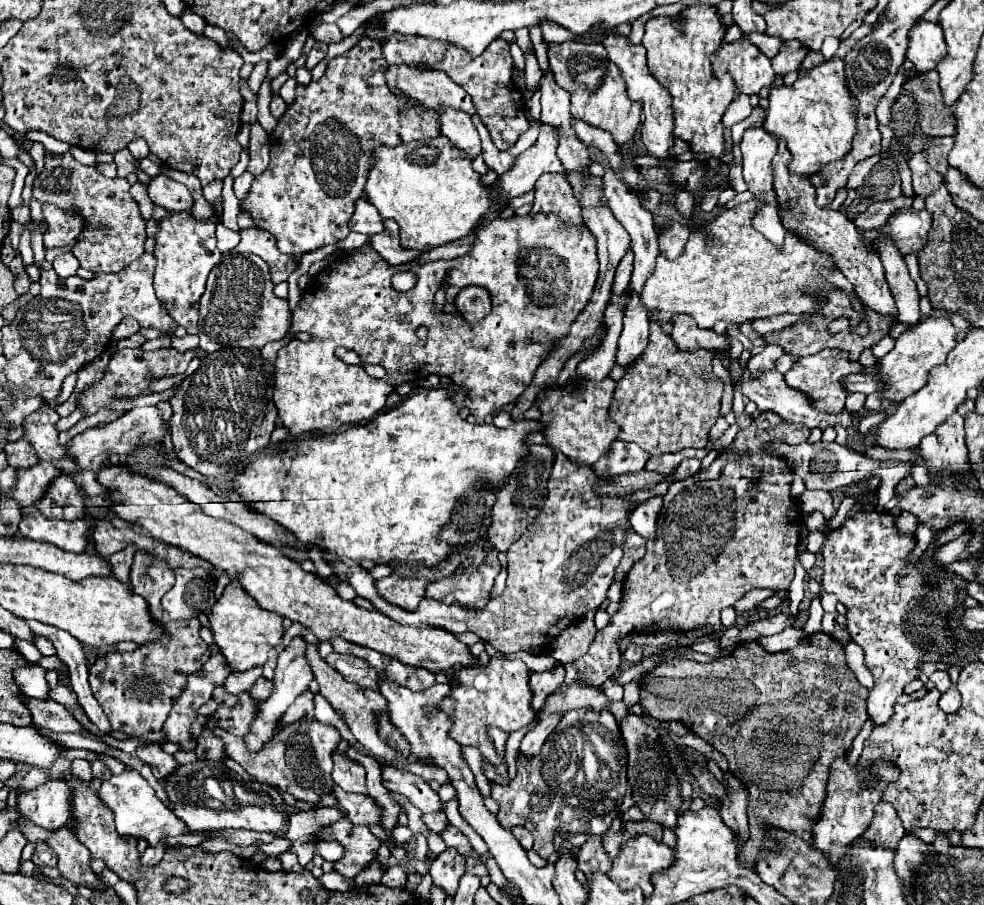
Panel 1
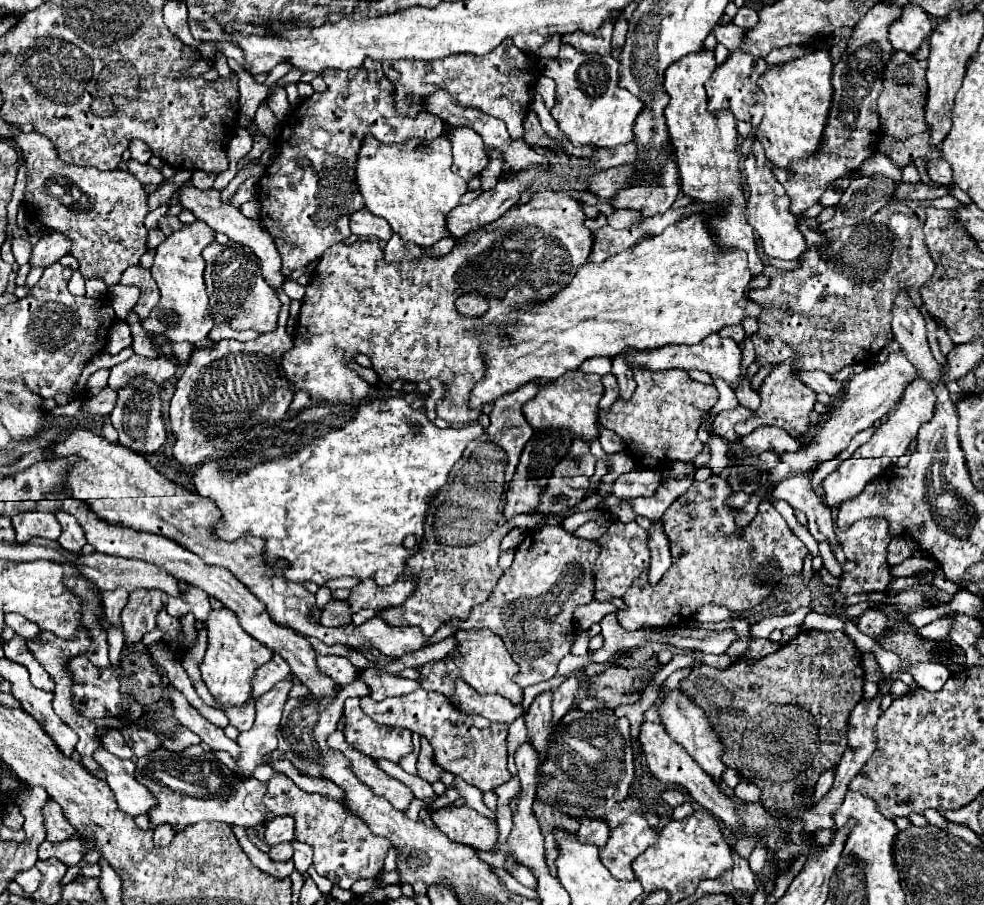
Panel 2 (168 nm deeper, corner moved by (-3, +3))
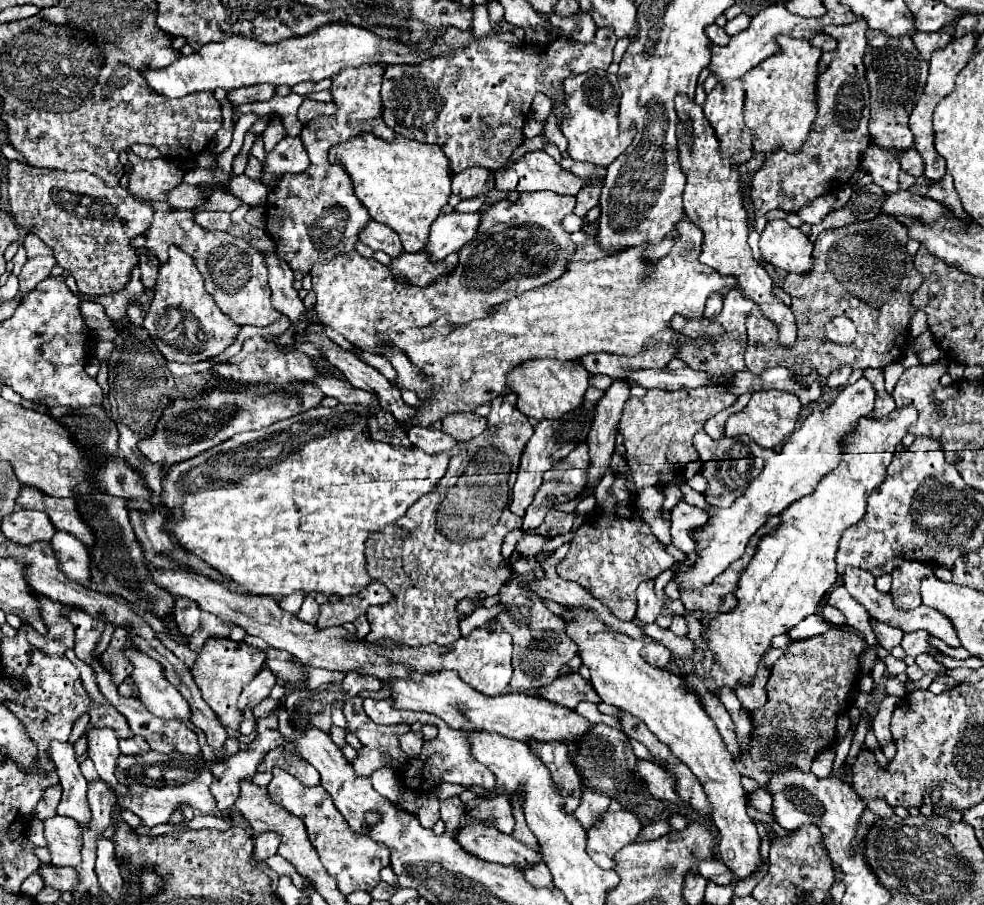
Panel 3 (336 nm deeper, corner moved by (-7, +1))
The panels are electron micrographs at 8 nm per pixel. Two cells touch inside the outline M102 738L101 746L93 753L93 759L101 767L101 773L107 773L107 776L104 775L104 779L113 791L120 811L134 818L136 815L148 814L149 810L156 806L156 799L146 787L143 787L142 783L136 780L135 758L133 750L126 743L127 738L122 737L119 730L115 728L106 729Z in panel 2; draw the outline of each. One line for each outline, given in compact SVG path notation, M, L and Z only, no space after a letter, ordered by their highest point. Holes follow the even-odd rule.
M106 729L102 738L101 745L109 752L112 752L113 755L124 759L135 760L133 750L126 743L127 738L122 737L118 729Z
M102 745L94 751L93 759L101 767L101 773L107 773L104 779L113 791L120 811L135 818L148 814L156 806L151 792L136 780L134 760L117 757Z

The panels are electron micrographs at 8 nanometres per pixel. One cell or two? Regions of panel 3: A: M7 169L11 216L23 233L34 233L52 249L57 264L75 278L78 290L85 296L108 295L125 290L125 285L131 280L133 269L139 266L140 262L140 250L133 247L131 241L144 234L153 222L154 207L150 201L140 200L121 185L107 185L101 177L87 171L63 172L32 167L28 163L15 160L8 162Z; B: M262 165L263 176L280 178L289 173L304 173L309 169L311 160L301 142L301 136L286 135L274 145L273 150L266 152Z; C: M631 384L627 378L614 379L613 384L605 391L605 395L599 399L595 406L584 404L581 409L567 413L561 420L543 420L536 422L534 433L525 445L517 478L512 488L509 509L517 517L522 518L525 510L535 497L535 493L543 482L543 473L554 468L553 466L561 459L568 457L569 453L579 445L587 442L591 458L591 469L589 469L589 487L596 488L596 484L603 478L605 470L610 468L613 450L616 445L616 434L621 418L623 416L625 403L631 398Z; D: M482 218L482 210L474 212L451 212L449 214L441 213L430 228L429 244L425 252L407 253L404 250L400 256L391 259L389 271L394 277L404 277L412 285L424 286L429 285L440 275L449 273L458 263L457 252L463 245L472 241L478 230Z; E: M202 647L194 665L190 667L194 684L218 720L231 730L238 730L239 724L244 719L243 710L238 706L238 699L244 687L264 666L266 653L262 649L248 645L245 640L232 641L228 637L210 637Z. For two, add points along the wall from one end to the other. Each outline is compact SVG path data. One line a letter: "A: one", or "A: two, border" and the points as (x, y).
A: one
B: one
C: two, border (595, 406), (593, 420), (586, 436), (586, 441)
D: two, border (425, 252), (432, 261), (440, 260), (453, 251), (456, 252)
E: one

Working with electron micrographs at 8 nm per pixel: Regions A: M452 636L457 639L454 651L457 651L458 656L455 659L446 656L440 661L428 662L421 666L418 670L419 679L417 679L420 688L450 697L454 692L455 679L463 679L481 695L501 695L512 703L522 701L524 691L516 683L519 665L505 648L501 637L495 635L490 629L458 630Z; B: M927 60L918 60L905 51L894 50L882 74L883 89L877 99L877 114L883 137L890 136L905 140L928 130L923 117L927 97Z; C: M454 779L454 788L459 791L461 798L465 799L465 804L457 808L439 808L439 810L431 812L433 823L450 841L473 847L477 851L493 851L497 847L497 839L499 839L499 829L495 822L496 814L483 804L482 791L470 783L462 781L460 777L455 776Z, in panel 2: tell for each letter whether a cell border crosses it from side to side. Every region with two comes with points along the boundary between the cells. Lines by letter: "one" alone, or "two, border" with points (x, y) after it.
A: one
B: one
C: two, border (464, 805), (467, 804), (474, 810), (494, 820)

